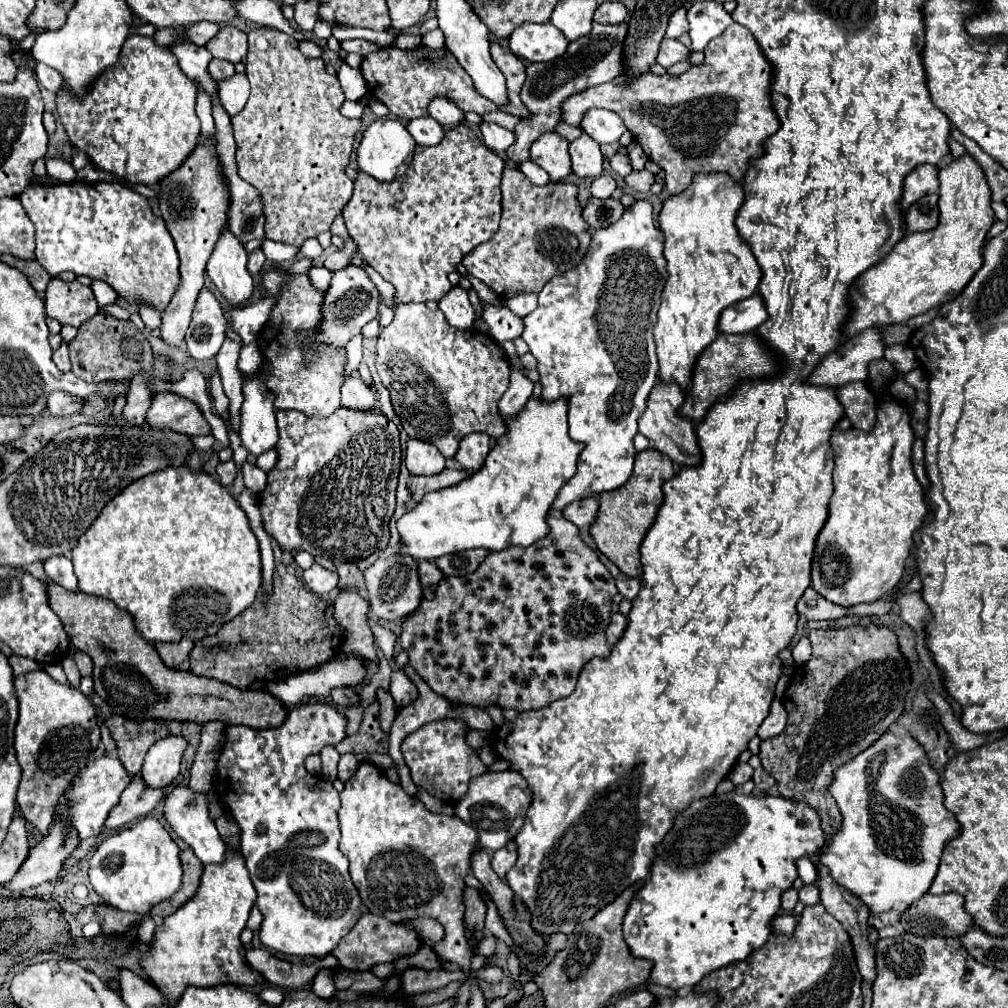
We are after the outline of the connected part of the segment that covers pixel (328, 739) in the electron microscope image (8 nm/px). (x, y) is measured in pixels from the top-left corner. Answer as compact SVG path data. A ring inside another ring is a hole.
M325 703L293 709L287 721L275 729L229 725L217 759L215 789L219 801L229 805L229 813L241 827L241 855L257 891L257 907L263 913L259 933L261 943L291 957L323 959L361 917L361 897L349 877L349 861L337 847L337 811L341 807L339 793L329 781L319 775L311 775L303 765L307 755L319 753L325 745L341 743L345 739L345 725L345 717Z

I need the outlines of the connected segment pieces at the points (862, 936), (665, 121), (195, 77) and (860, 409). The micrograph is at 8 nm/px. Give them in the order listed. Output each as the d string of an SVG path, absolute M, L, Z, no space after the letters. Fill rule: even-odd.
M819 863L819 891L821 891L821 905L843 923L847 933L851 935L853 949L855 949L855 959L859 965L859 973L867 983L873 983L877 977L875 971L875 943L869 941L869 931L867 931L867 917L869 911L867 907L851 893L847 893L843 887L835 885L831 877L827 875Z
M733 23L727 31L723 31L723 35L715 37L705 47L703 65L693 65L679 77L655 75L651 71L647 71L647 75L639 75L639 79L615 77L609 83L595 85L567 97L561 103L561 119L573 127L579 127L583 115L591 107L603 107L617 113L633 139L643 147L647 159L665 171L665 187L669 193L677 195L691 185L693 175L699 171L725 171L735 181L743 179L749 161L757 153L755 149L763 149L763 141L779 129L779 119L771 103L771 81L773 67L767 63L757 39L747 27Z
M177 41L171 47L171 53L179 61L179 69L187 79L191 79L203 93L207 93L211 99L217 95L217 83L213 81L207 65L213 59L211 53L205 47L197 47L189 41Z
M863 381L847 383L837 391L841 405L845 407L845 415L855 429L871 431L875 425L875 397L863 385Z

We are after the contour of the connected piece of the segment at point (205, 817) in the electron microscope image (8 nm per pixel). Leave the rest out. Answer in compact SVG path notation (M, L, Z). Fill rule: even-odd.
M175 787L167 793L165 799L165 817L169 825L177 831L177 835L195 851L195 855L207 865L207 863L223 863L225 859L225 843L221 841L215 823L209 819L207 803L215 799L215 791L209 793L195 793L189 787Z

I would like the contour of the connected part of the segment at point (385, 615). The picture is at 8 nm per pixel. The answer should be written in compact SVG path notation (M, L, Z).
M389 555L389 557L377 559L363 575L365 575L367 593L369 593L367 601L373 615L385 621L395 621L395 619L407 617L417 609L421 601L421 583L419 583L415 559L403 557L403 555Z

